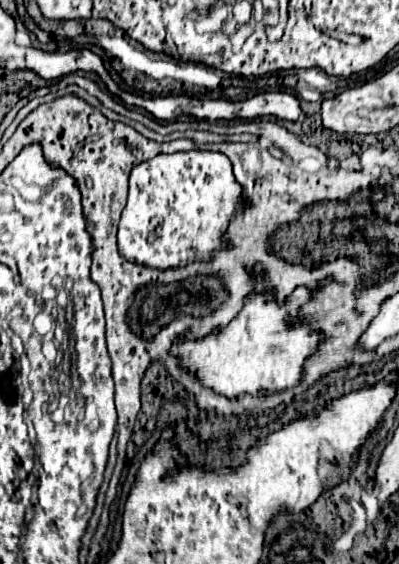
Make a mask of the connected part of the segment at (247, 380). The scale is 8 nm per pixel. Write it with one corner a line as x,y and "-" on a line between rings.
297,288
291,296
291,302
283,308
277,304
269,304
267,296
253,296
245,300
245,308
241,314
215,336
207,336
195,342
177,342
173,346
173,354
177,354
185,368
195,370
197,378
213,388
215,392
235,398
243,392
259,394
261,388
267,390
287,390
301,380
301,366
305,358
317,348
321,342
319,332
311,332
309,326
287,326
283,324
285,314
297,314
299,306
309,300
307,288

